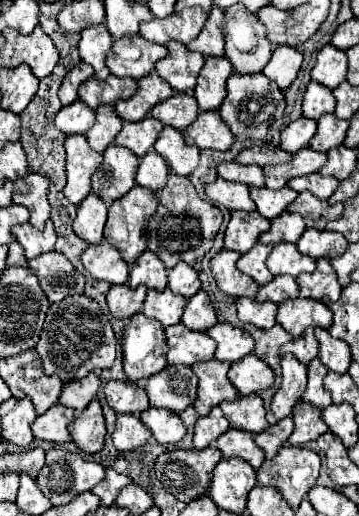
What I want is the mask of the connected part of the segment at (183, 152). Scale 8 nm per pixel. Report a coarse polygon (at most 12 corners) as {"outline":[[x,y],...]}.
{"outline":[[163,126],[155,150],[177,176],[199,166],[197,146],[183,134]]}

